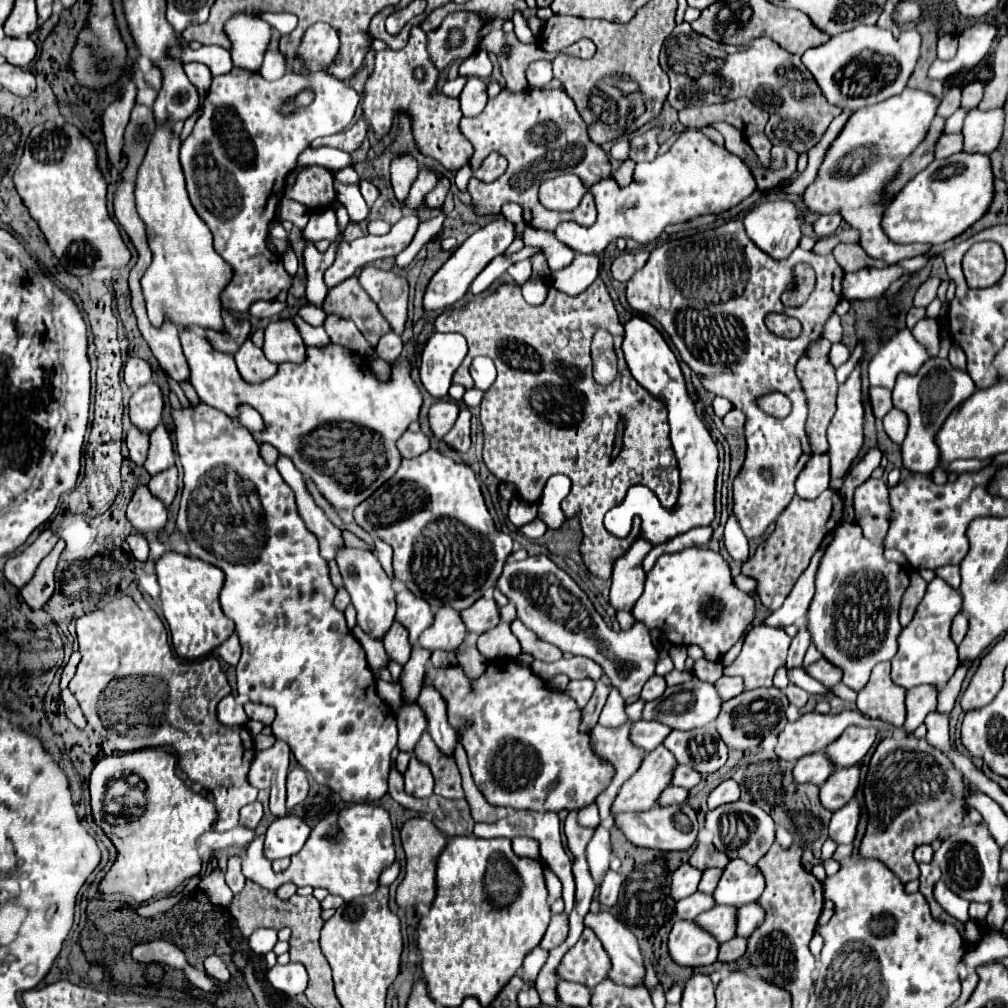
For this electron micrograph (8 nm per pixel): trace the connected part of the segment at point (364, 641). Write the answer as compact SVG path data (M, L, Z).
M355 626L351 632L361 642L363 650L365 650L369 662L371 662L371 668L378 670L380 679L386 682L394 682L387 669L389 658L387 658L385 648L383 648L383 642L379 638L369 638L369 634L365 634L361 630L361 626Z

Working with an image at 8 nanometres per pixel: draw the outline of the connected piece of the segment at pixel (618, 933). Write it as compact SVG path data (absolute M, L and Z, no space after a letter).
M603 910L599 914L589 912L585 926L593 928L611 958L609 980L621 986L641 986L645 980L645 964L635 934Z

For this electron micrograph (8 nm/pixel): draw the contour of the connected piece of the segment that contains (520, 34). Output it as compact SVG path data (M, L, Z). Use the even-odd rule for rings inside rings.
M515 12L512 22L514 23L514 33L522 43L530 44L537 41L536 37L527 26L527 22L521 12Z

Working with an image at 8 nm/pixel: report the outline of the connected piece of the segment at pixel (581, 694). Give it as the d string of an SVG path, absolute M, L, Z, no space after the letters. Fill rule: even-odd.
M591 679L571 680L567 686L567 694L571 694L571 698L577 702L577 706L585 706L590 700L595 689L595 682Z

